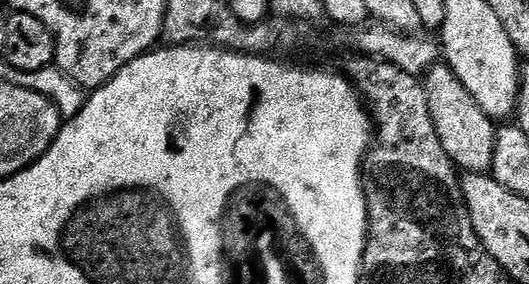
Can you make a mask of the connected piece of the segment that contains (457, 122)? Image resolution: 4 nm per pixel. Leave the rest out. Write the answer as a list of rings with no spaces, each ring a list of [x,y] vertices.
[[[446,64],[433,66],[423,75],[422,81],[438,140],[442,140],[442,148],[446,148],[450,160],[461,171],[469,174],[488,174],[492,168],[496,143],[497,127],[493,119],[488,118],[482,108],[478,108],[474,96],[466,92],[462,80],[458,80],[458,76],[454,76]]]

